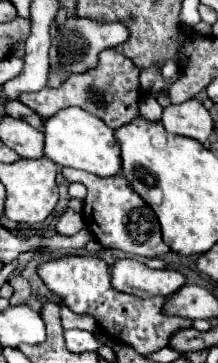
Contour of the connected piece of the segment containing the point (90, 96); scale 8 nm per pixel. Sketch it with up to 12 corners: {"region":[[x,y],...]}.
{"region":[[104,50],[58,88],[18,100],[48,118],[66,106],[114,130],[138,116],[140,70]]}

